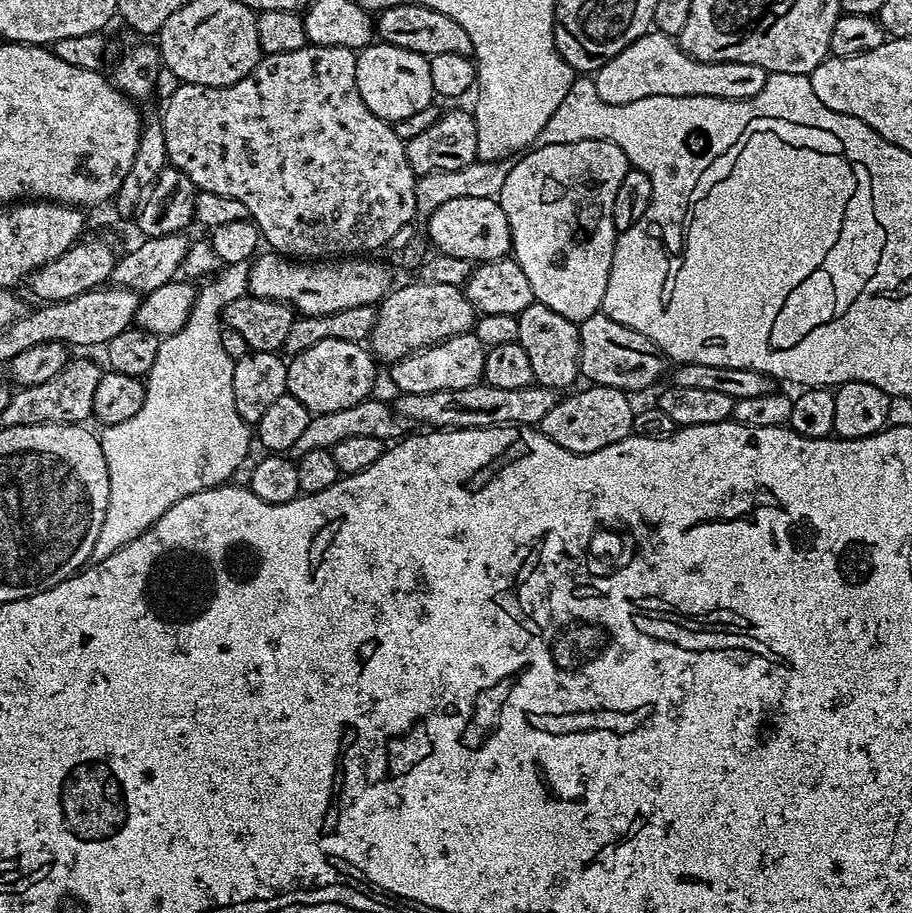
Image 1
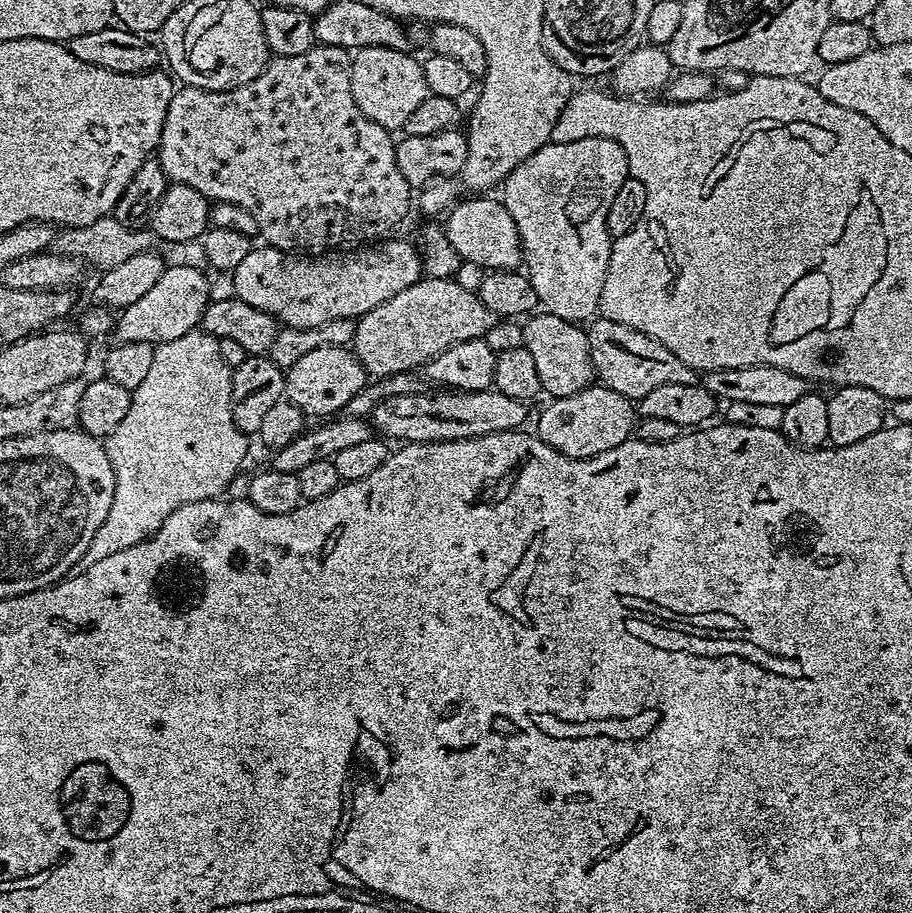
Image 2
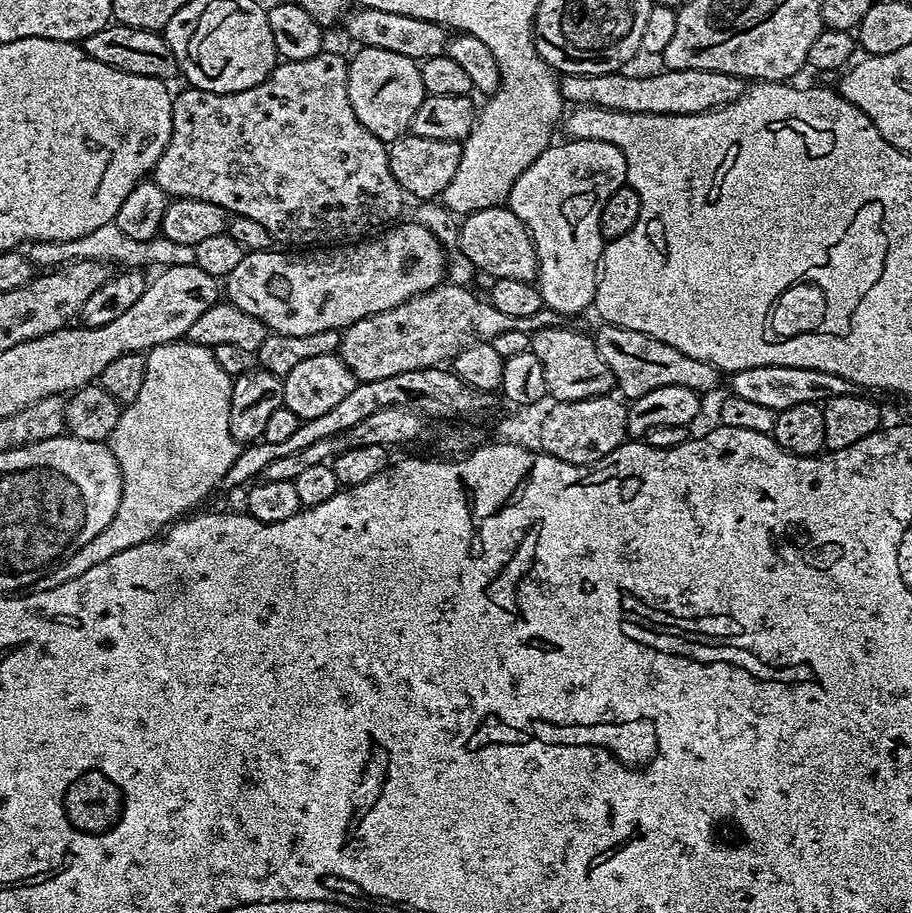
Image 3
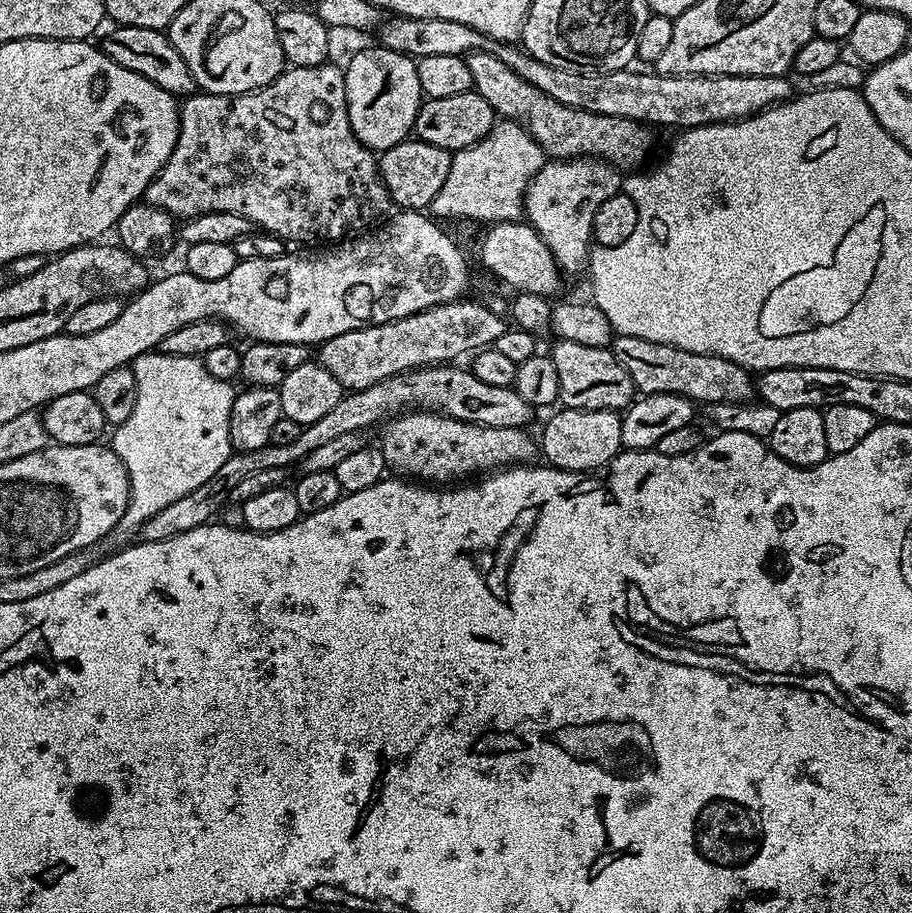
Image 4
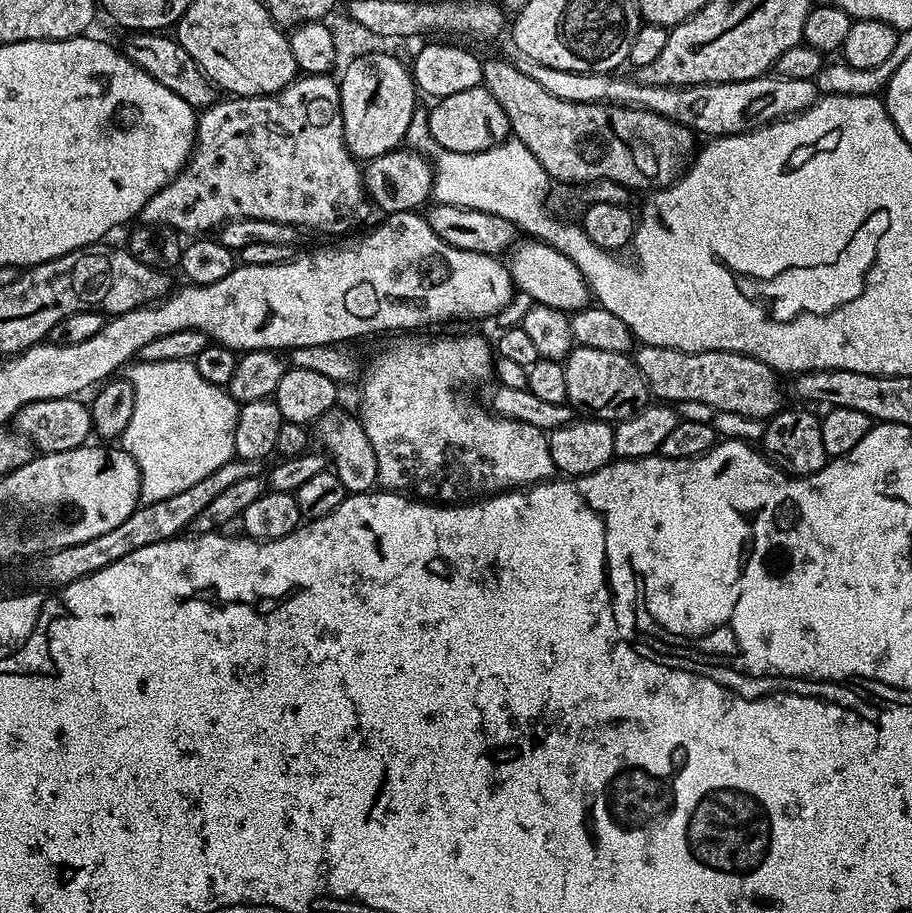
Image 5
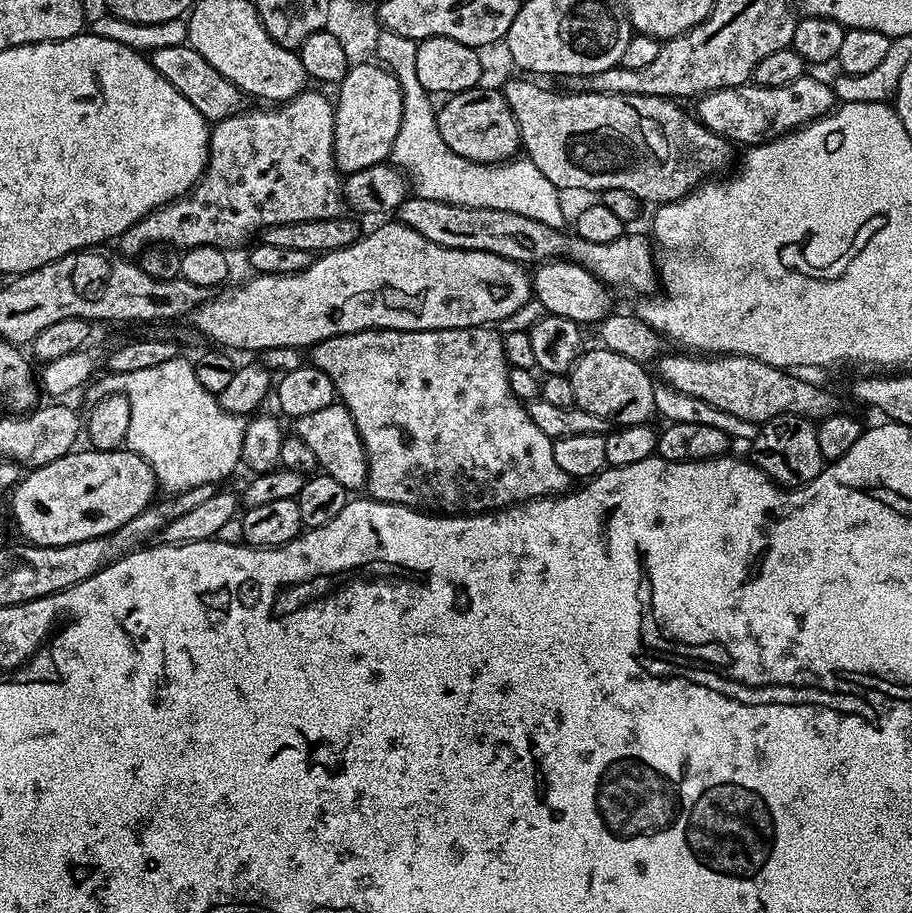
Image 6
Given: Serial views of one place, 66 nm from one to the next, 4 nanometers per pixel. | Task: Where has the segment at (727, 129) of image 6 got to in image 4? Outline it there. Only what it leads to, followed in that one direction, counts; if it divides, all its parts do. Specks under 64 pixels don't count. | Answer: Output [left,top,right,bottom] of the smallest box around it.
[378,18,793,130]

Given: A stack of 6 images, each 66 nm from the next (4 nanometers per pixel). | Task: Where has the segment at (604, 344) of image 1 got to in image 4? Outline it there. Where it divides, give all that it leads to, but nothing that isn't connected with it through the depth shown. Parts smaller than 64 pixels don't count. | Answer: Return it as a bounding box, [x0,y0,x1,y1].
[610,335,754,405]

